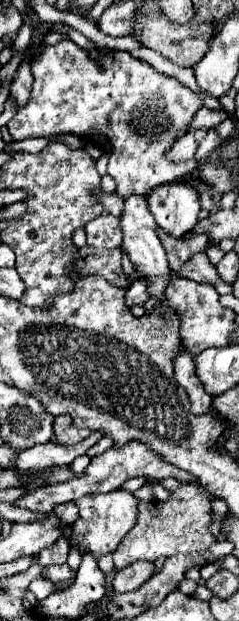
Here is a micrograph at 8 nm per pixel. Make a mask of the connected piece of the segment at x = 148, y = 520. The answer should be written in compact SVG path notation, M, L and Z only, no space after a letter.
M181 484L173 498L167 502L139 502L139 518L137 524L123 536L117 550L113 552L115 566L121 570L137 560L155 562L157 558L171 558L175 554L189 552L205 552L217 538L211 532L211 498L209 494L195 484Z

